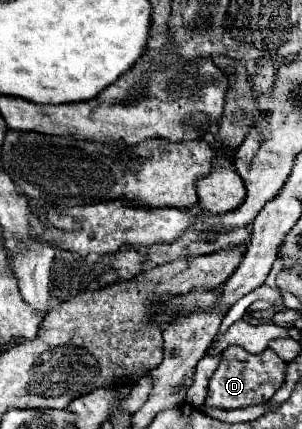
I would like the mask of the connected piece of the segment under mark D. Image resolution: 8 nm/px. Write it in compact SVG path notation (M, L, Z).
M228 346L222 352L220 366L216 368L216 372L210 378L208 396L202 406L220 408L220 410L234 410L234 408L264 404L282 386L284 374L286 374L286 362L282 358L278 358L278 354L274 354L270 348L256 356L256 354L246 352L240 346Z

